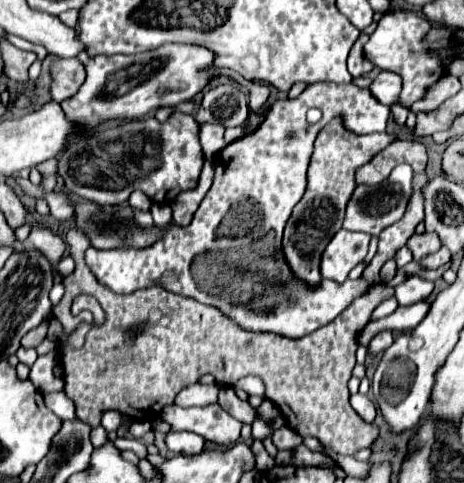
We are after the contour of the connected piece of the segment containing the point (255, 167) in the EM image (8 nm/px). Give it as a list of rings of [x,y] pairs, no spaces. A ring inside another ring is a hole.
[[[316,82],[316,84],[312,84],[312,86],[306,86],[306,90],[304,90],[304,92],[302,92],[298,98],[284,98],[284,100],[276,100],[276,102],[272,104],[272,108],[270,108],[270,112],[268,112],[266,120],[264,120],[264,122],[258,126],[258,130],[254,130],[254,132],[250,132],[250,134],[244,134],[242,138],[234,140],[232,144],[228,144],[228,146],[226,146],[226,148],[220,152],[220,156],[218,156],[218,158],[216,158],[216,162],[214,162],[214,168],[216,168],[214,184],[212,184],[212,188],[208,190],[208,194],[204,196],[204,200],[202,200],[200,208],[196,210],[196,214],[194,214],[194,218],[192,218],[192,222],[190,222],[188,226],[176,226],[176,224],[168,224],[168,226],[164,228],[164,232],[162,232],[162,238],[160,238],[160,240],[156,240],[152,246],[146,246],[146,248],[132,248],[132,246],[122,246],[122,248],[112,248],[112,250],[98,250],[98,248],[90,248],[90,250],[86,250],[86,264],[88,264],[88,268],[92,270],[92,274],[96,276],[96,280],[98,280],[100,284],[106,284],[106,286],[108,286],[110,290],[114,290],[116,294],[132,294],[134,290],[140,290],[140,288],[148,288],[148,286],[164,286],[164,288],[166,288],[166,290],[170,290],[170,292],[176,292],[176,294],[182,294],[182,296],[190,296],[190,298],[196,298],[196,300],[198,300],[198,302],[202,302],[202,304],[212,304],[212,306],[216,306],[216,308],[224,310],[224,314],[226,314],[226,316],[234,318],[234,320],[236,320],[236,324],[238,324],[238,326],[242,326],[242,328],[246,328],[246,330],[260,330],[260,332],[262,332],[262,330],[272,330],[272,332],[278,332],[278,334],[290,336],[290,338],[300,338],[300,336],[306,336],[306,334],[310,334],[310,332],[314,332],[314,330],[318,330],[318,328],[326,326],[326,324],[328,324],[328,322],[332,322],[332,320],[334,320],[334,318],[336,318],[336,316],[338,316],[342,310],[344,310],[344,308],[348,308],[356,296],[364,294],[364,290],[366,290],[370,284],[368,284],[364,278],[358,278],[358,280],[346,280],[344,284],[336,284],[336,282],[332,282],[332,280],[322,280],[322,284],[320,284],[318,288],[308,288],[306,284],[302,284],[300,280],[296,280],[296,278],[290,274],[290,270],[288,270],[288,266],[286,266],[286,260],[284,260],[284,254],[282,254],[282,250],[280,250],[280,240],[282,240],[282,230],[284,230],[284,224],[286,224],[286,220],[290,218],[290,212],[292,212],[292,208],[298,204],[298,200],[300,200],[300,198],[304,196],[304,192],[306,192],[306,184],[308,184],[308,162],[310,162],[310,154],[312,154],[312,146],[314,146],[314,140],[316,140],[316,134],[318,134],[318,132],[320,132],[320,130],[322,130],[322,128],[324,128],[324,126],[326,126],[326,124],[328,124],[328,122],[330,122],[330,120],[332,120],[336,114],[340,114],[342,118],[346,118],[346,126],[348,126],[352,132],[356,132],[356,134],[372,134],[372,132],[384,132],[384,130],[386,130],[386,124],[388,124],[388,118],[390,118],[390,108],[388,108],[388,106],[384,106],[382,102],[376,102],[376,98],[372,98],[372,94],[368,94],[368,88],[360,88],[360,86],[356,86],[356,84],[332,84],[332,82],[320,82],[320,84]],[[310,108],[320,108],[320,110],[322,110],[322,120],[314,124],[314,130],[312,130],[312,124],[308,124],[308,122],[306,122],[306,112],[308,112]],[[268,232],[274,232],[274,248],[270,248],[270,252],[266,252],[266,260],[264,260],[264,256],[262,256],[262,262],[258,260],[258,266],[260,266],[260,268],[248,268],[248,266],[246,266],[246,264],[248,264],[248,256],[246,256],[246,260],[244,260],[244,262],[238,262],[238,254],[240,254],[240,250],[238,250],[238,242],[254,242],[254,240],[258,242],[258,240],[260,240],[260,238],[264,238]]]

